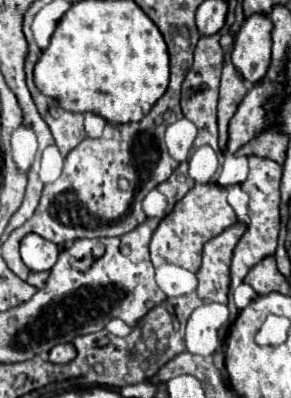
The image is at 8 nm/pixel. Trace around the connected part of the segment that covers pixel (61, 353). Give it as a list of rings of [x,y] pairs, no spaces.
[[[72,343],[56,345],[48,355],[50,355],[52,363],[70,363],[76,357],[76,347]]]

